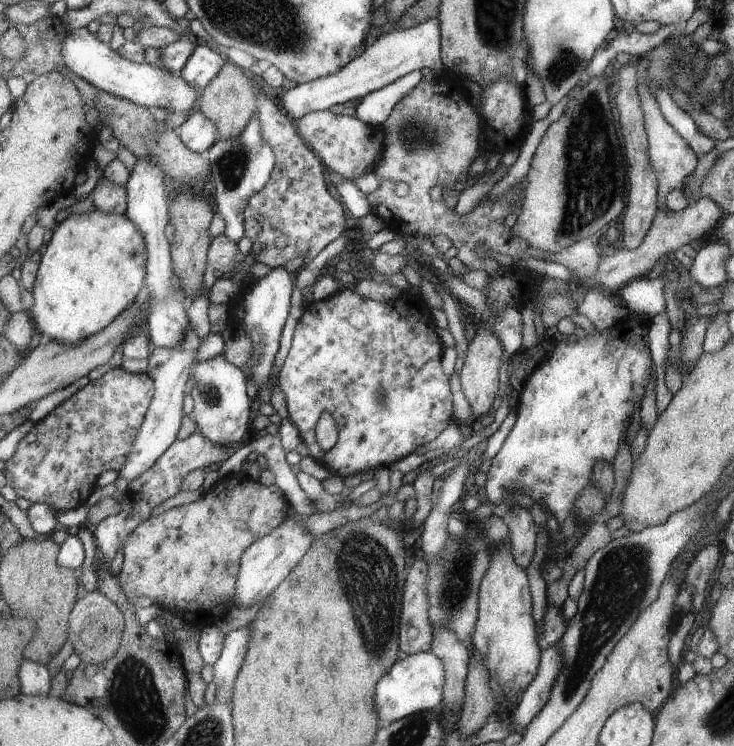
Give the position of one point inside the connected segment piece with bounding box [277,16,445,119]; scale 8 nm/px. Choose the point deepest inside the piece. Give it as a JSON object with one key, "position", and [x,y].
{"position":[391,56]}

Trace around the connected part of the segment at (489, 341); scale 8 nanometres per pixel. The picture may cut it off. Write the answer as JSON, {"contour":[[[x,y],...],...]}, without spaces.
{"contour":[[[489,326],[479,328],[467,344],[465,362],[463,362],[463,367],[458,375],[463,396],[467,398],[469,406],[471,406],[471,413],[477,418],[481,418],[481,414],[485,414],[491,408],[491,402],[497,392],[497,384],[500,384],[497,382],[497,378],[501,375],[499,373],[499,364],[501,364],[499,342],[500,340],[493,336],[493,331]]]}

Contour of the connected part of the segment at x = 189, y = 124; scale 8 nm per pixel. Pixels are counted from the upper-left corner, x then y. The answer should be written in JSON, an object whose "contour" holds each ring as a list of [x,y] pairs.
{"contour":[[[198,110],[189,113],[187,120],[178,127],[177,132],[182,144],[197,154],[205,154],[218,139],[218,130]]]}

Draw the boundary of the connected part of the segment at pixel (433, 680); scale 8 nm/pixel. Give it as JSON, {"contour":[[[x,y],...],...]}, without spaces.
{"contour":[[[430,651],[405,655],[378,682],[375,684],[375,712],[379,716],[379,724],[387,725],[405,716],[439,707],[445,683],[445,666]]]}

